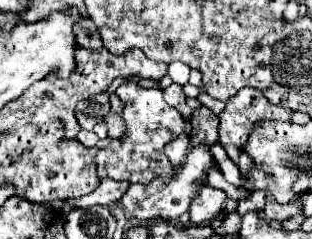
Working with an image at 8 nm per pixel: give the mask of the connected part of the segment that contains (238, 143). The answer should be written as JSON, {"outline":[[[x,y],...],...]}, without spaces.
{"outline":[[[243,88],[241,92],[237,92],[233,98],[229,98],[225,102],[225,110],[219,114],[221,126],[219,126],[219,142],[221,146],[227,150],[229,158],[241,168],[241,170],[249,170],[251,168],[251,160],[247,158],[247,154],[241,152],[241,146],[247,142],[247,136],[253,132],[253,124],[259,120],[291,120],[291,110],[283,108],[283,106],[273,106],[263,94],[261,90],[253,90],[253,88]]]}

